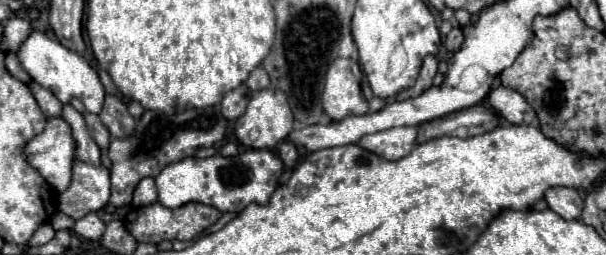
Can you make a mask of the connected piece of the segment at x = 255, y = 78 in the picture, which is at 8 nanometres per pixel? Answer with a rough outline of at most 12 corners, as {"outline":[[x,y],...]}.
{"outline":[[263,67],[251,71],[245,85],[253,93],[269,87],[269,75]]}

